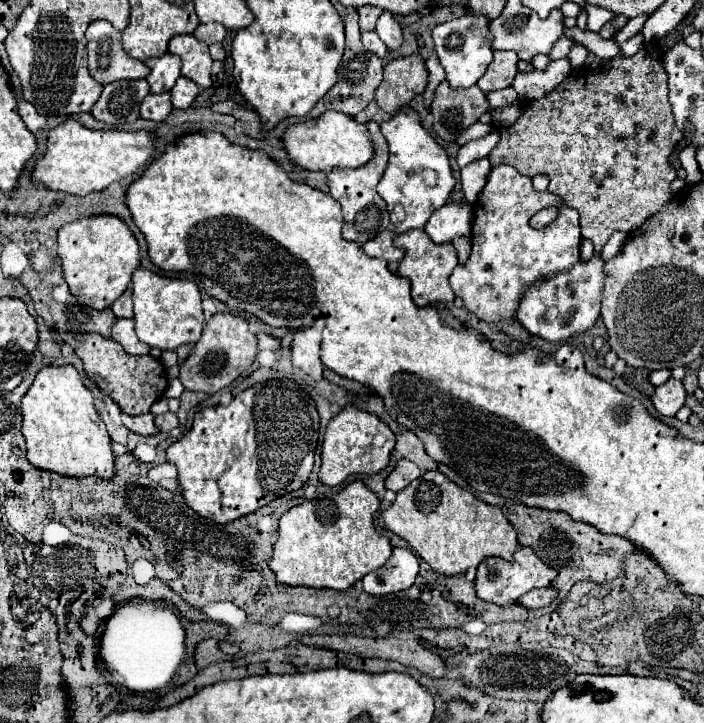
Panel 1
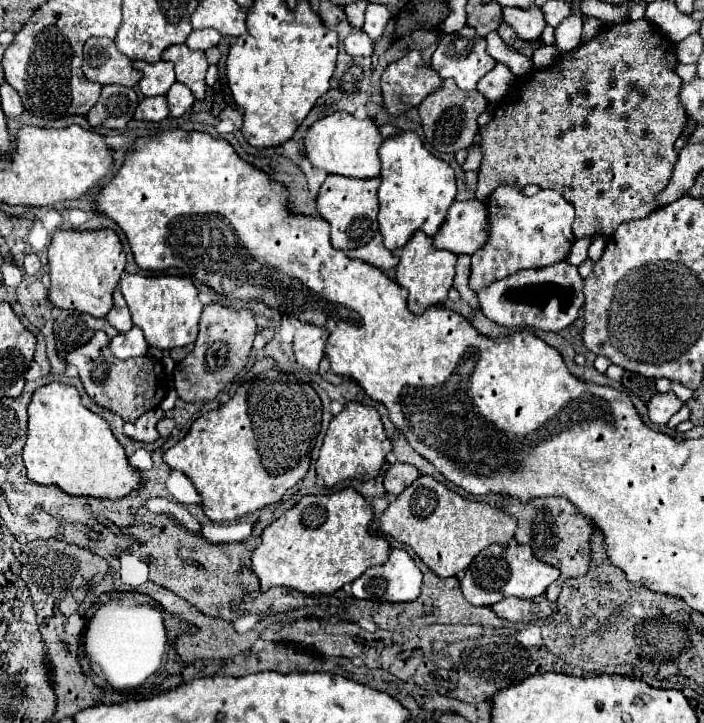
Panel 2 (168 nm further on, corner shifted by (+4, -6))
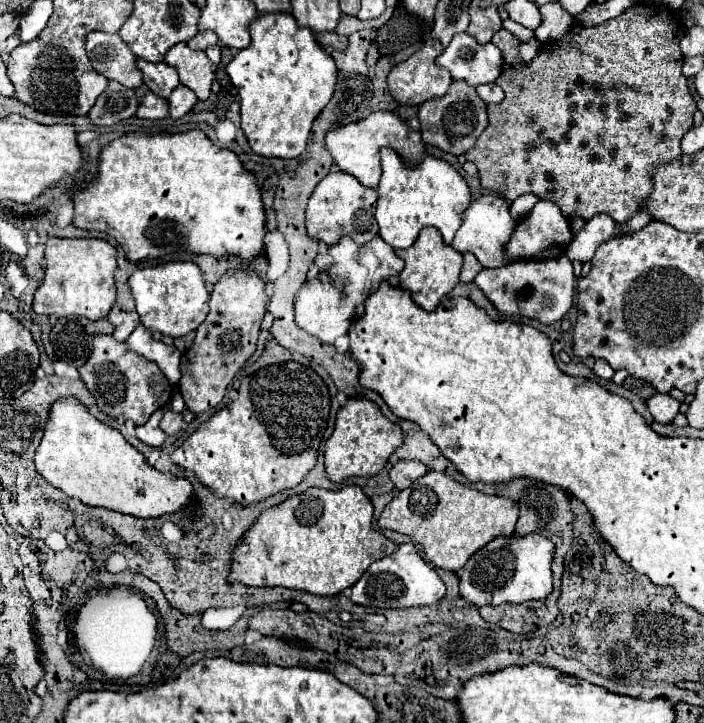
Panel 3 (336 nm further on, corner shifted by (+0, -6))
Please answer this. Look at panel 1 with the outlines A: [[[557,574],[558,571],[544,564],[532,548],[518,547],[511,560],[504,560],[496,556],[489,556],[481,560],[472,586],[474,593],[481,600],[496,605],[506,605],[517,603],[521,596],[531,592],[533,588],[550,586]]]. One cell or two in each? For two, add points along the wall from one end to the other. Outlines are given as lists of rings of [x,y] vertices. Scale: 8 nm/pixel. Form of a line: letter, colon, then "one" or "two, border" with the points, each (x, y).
A: one

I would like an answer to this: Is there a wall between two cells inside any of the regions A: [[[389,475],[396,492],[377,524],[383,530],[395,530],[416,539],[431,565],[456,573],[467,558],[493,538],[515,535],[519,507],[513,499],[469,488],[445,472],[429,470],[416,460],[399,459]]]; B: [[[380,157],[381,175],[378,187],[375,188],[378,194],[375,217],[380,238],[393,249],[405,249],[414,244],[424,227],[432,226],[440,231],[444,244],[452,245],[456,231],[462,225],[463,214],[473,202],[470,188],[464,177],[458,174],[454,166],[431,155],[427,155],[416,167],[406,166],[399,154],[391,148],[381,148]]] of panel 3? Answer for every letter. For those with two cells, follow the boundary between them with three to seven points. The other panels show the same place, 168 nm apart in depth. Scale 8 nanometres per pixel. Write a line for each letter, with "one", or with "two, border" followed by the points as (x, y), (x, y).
A: two, border (429, 471), (418, 477), (406, 488), (396, 491)
B: one

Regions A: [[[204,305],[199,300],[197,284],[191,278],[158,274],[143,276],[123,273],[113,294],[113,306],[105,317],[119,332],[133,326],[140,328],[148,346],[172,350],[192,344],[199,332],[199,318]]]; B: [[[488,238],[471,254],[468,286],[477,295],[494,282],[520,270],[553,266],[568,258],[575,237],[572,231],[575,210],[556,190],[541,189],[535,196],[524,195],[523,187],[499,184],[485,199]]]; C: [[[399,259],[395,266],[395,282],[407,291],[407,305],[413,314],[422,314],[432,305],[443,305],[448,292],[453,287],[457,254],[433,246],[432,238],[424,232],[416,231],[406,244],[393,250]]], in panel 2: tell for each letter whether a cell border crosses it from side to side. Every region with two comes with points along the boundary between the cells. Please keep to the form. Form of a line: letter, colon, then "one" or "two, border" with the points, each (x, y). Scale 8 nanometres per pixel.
A: two, border (119, 287), (118, 289), (127, 306), (133, 325)
B: one
C: one

